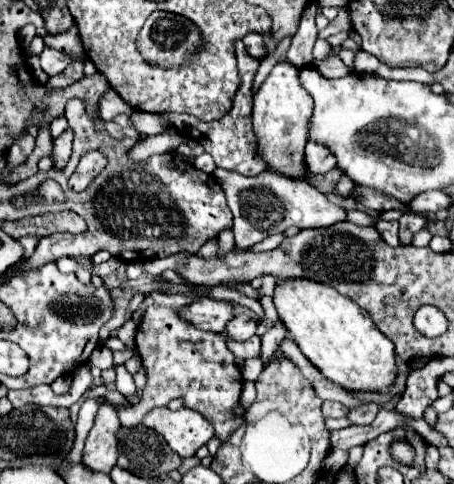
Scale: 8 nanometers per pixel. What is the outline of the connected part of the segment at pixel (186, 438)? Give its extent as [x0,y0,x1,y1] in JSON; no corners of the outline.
[143,406,213,458]

